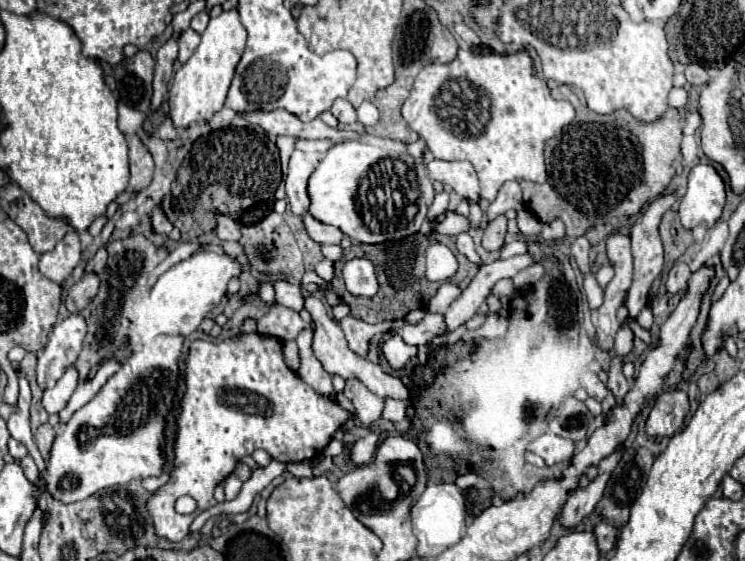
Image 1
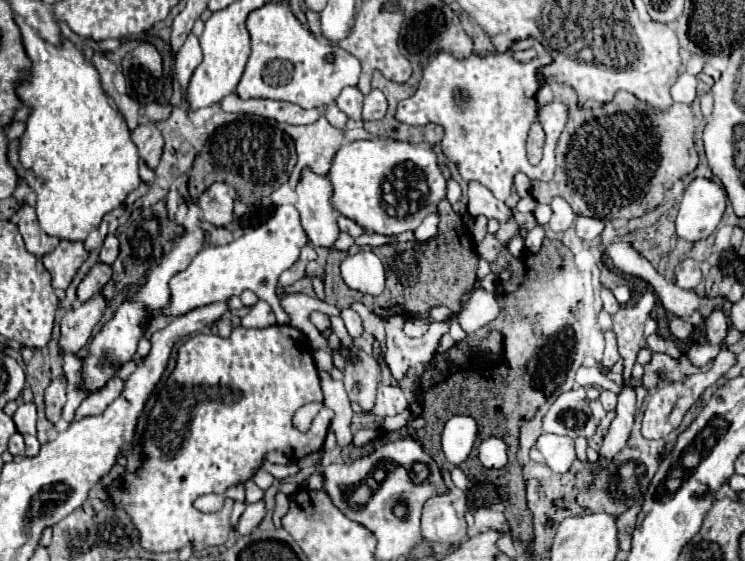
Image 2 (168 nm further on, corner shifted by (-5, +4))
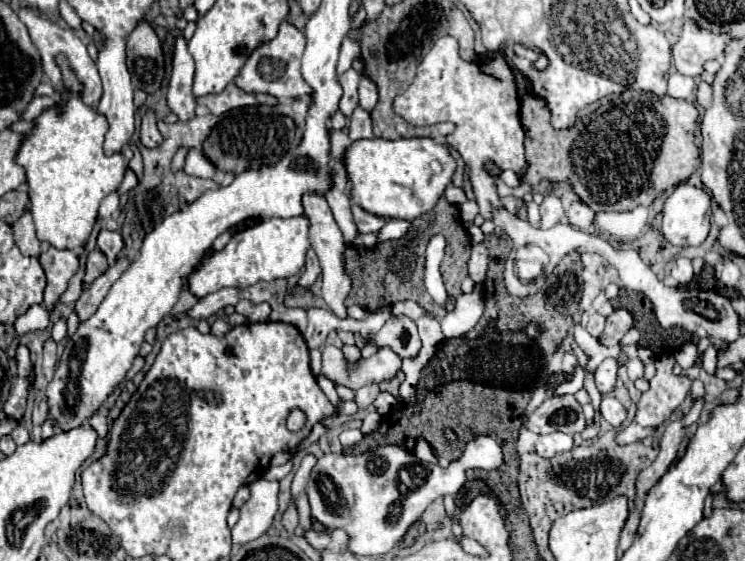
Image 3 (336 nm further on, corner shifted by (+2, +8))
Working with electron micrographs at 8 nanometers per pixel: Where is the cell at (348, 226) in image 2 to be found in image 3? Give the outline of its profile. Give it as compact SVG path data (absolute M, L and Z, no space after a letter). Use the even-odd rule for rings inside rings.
M357 203L351 205L351 211L353 211L353 221L355 221L359 233L373 233L373 231L379 231L379 229L387 223L387 219L381 219L381 217L375 217L375 215L363 211Z

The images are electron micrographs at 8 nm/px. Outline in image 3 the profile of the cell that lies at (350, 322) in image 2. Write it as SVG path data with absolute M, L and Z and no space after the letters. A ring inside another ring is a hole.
M305 193L305 217L309 219L309 241L311 247L315 249L321 269L323 269L323 299L329 305L329 309L337 315L337 317L347 317L347 307L345 307L345 297L351 289L351 279L345 275L343 271L343 251L347 247L347 243L341 237L341 231L333 219L333 213L325 201L325 197L317 197L317 193Z

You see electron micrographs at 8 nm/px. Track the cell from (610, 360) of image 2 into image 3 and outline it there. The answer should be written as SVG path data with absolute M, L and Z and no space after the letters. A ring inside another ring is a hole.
M607 357L595 369L595 385L601 393L607 393L615 387L615 381L617 381L617 361L613 357Z

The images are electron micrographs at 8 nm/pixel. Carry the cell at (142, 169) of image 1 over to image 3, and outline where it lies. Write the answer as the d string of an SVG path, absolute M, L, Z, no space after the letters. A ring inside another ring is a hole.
M147 113L143 115L143 121L141 121L141 145L145 147L157 147L161 143L161 133L157 129L157 119L153 113Z

